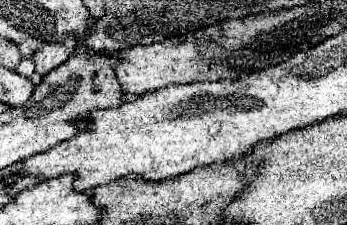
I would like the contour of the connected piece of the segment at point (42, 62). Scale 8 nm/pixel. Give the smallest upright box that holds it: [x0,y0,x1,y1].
[34,37,76,77]

